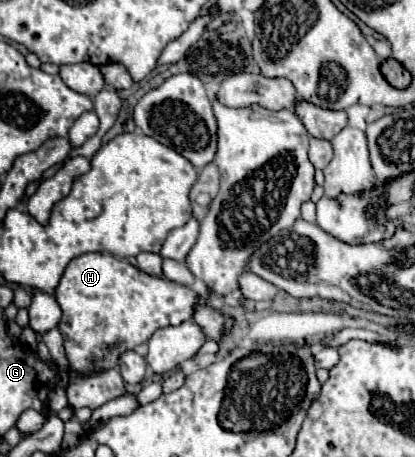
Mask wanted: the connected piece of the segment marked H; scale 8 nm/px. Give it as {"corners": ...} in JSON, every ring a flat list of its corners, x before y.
{"corners":[[84,253,74,257,68,263,66,271,62,273,58,289,54,291,54,299,62,309,62,319,58,323,58,329,64,337,64,349,70,361,70,371,74,373,82,373,82,367,98,365,106,357,106,353,114,347,122,347,122,353,130,351,136,345,146,343,156,329,168,325,180,325,182,321,188,321,198,301,196,293,190,287,148,275,130,261,118,259,110,253]]}

